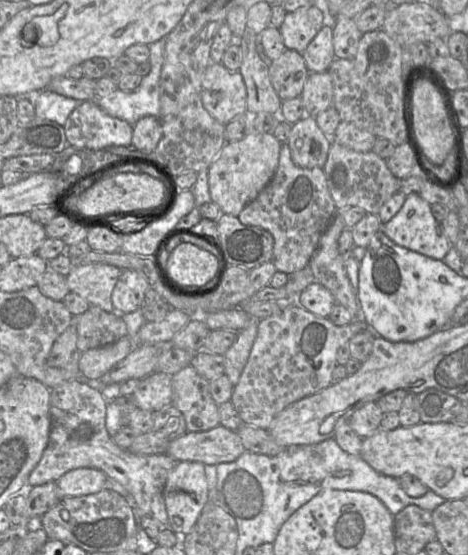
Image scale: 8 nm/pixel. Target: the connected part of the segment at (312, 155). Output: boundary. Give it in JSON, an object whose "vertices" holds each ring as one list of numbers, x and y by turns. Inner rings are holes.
{"vertices":[[305,115,291,127,287,140,293,162,301,168,323,168,332,139,318,127,315,118]]}

